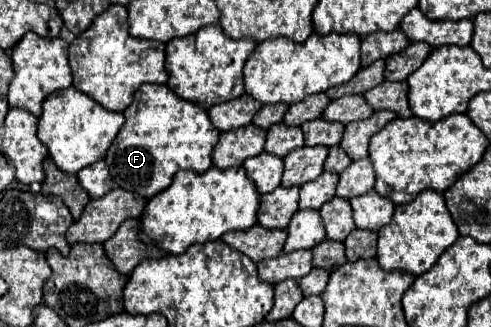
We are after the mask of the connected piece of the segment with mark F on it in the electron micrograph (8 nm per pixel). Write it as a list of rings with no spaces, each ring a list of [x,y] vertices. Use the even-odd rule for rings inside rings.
[[[143,84],[133,98],[133,104],[123,112],[125,124],[107,150],[105,162],[117,186],[139,196],[153,198],[169,188],[177,170],[205,172],[213,160],[213,146],[219,130],[209,122],[205,108],[177,98],[165,84]]]

